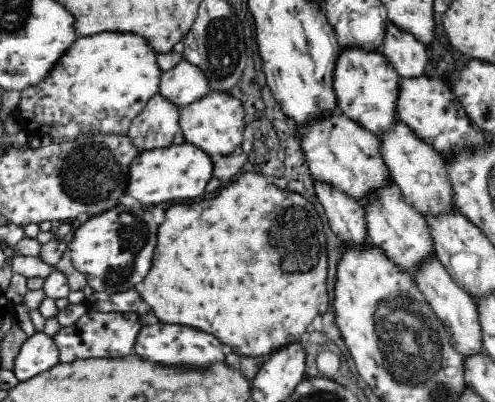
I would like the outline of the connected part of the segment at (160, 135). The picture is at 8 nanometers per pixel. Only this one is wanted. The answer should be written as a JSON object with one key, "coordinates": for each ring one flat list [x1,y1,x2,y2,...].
{"coordinates":[[161,93,153,95,139,115,131,120,128,137,141,151,167,148,180,130,178,106]]}

